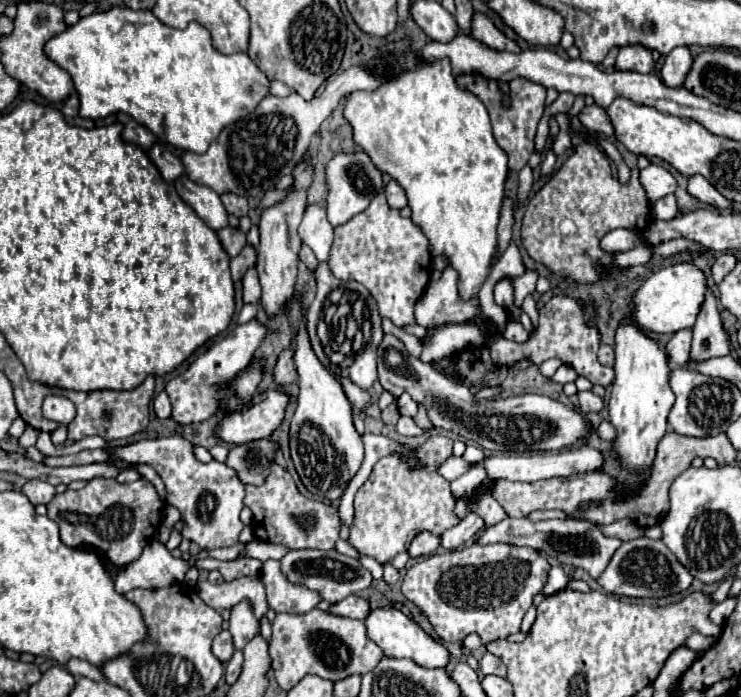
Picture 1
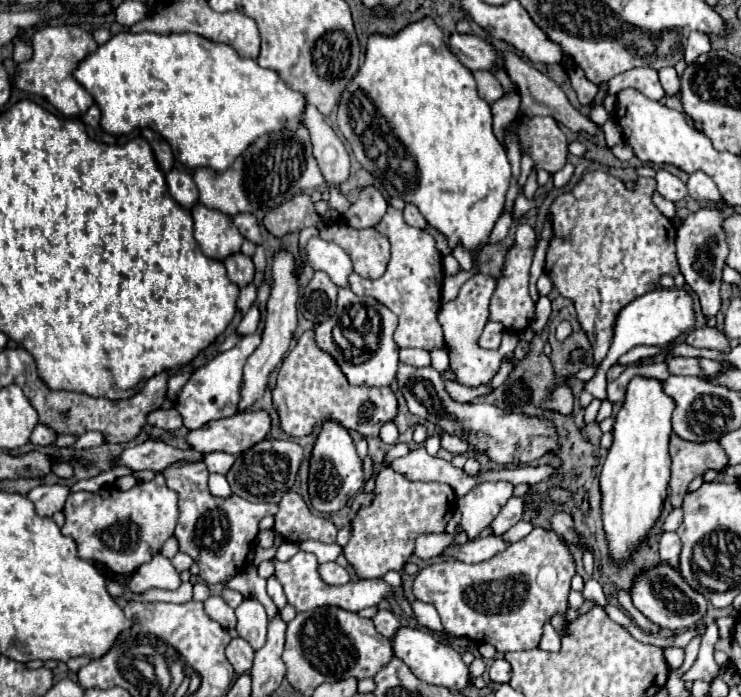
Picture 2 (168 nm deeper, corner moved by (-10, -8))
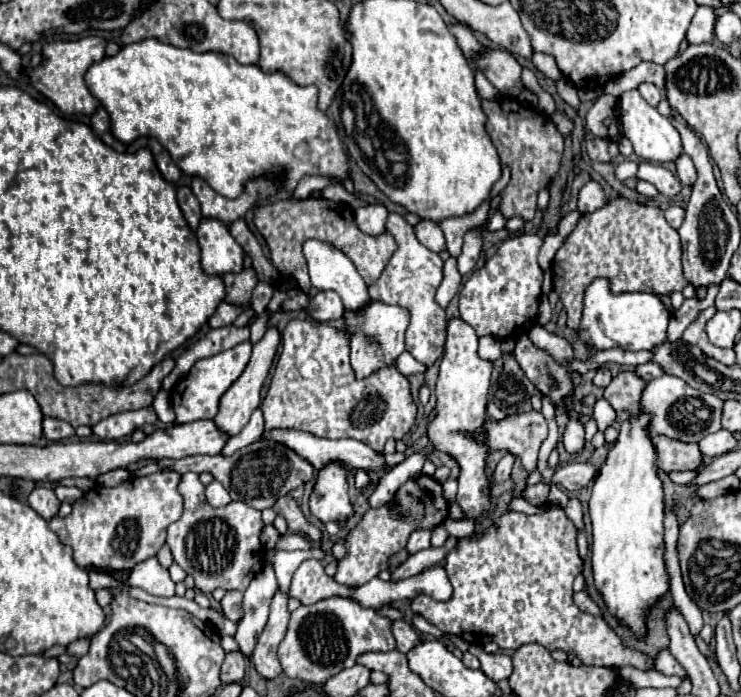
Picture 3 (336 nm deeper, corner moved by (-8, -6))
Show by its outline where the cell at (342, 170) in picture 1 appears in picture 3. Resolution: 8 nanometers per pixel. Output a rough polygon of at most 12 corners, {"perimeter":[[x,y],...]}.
{"perimeter":[[382,204],[356,210],[358,228],[370,236],[386,232]]}

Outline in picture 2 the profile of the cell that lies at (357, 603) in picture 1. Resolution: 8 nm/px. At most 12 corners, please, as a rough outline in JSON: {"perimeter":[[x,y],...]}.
{"perimeter":[[390,610],[372,616],[376,630],[386,638],[400,628],[400,620]]}

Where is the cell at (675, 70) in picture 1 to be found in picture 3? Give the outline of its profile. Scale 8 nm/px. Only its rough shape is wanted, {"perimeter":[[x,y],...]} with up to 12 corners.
{"perimeter":[[698,6],[688,28],[690,44],[714,38],[714,8]]}

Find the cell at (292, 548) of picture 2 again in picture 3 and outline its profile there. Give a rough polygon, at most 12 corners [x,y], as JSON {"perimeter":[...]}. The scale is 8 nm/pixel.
{"perimeter":[[264,566],[244,592],[236,642],[250,656],[278,590]]}

